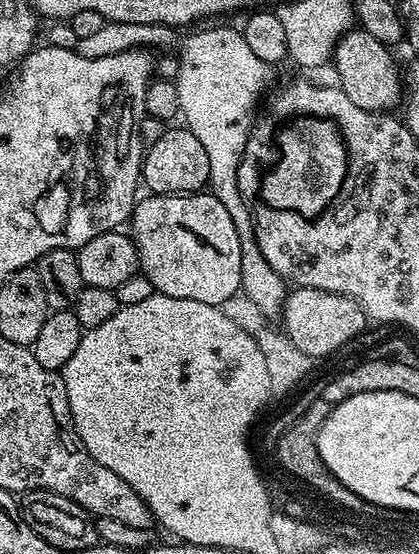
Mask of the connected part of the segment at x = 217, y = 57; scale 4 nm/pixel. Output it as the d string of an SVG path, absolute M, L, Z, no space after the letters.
M215 26L212 30L199 30L191 34L179 46L179 71L173 74L173 81L177 88L179 113L182 125L205 147L205 156L209 156L209 176L207 186L210 193L215 195L221 204L225 204L225 212L233 216L233 224L237 228L237 236L241 240L241 290L247 298L263 314L278 315L283 309L283 299L289 293L288 283L261 256L259 246L255 242L255 224L251 220L251 207L243 198L239 190L239 166L243 162L243 153L247 150L247 139L253 129L251 109L255 101L263 94L267 86L268 63L262 62L260 57L245 44L242 29L231 26Z

